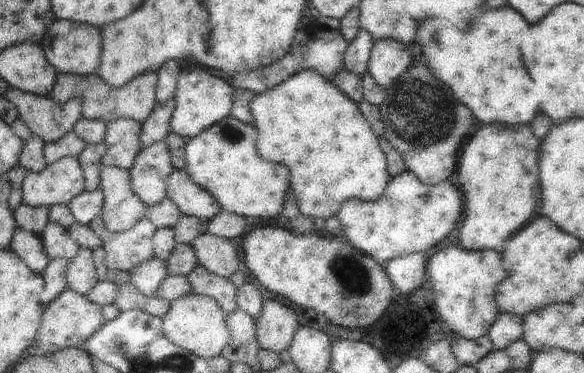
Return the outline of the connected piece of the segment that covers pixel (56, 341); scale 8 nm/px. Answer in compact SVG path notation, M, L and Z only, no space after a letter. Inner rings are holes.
M68 288L44 307L42 324L40 324L40 338L36 338L38 344L36 344L36 348L30 348L30 353L45 355L63 348L82 349L96 330L101 328L104 321L106 319L103 317L103 307L93 303L87 298L87 295Z

